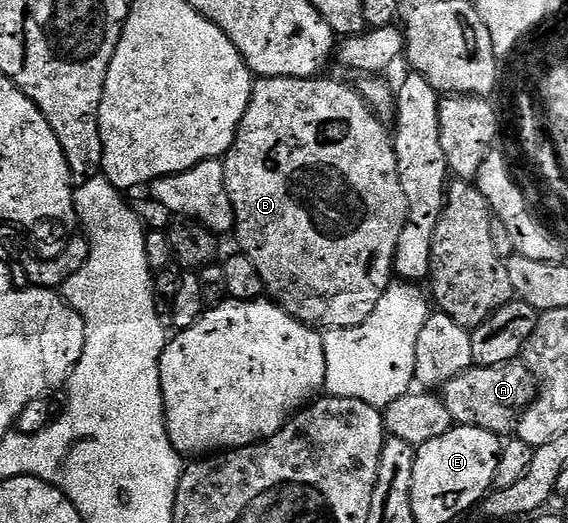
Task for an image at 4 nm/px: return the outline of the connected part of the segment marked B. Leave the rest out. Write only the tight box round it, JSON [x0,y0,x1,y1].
[222,76,408,331]

